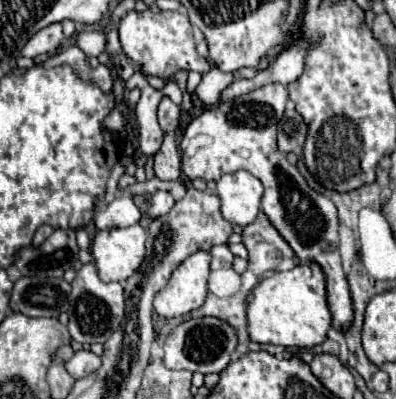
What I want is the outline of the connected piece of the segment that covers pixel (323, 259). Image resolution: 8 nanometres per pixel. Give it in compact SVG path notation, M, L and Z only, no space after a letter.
M267 84L249 94L237 96L235 100L219 102L217 108L205 110L201 116L191 120L179 144L183 152L181 170L189 180L201 178L205 182L219 180L223 174L237 170L247 170L257 176L265 188L261 210L269 222L285 238L303 264L321 264L327 276L333 328L345 334L353 324L353 304L339 256L337 208L325 194L309 188L303 174L289 164L287 154L277 148L277 124L283 116L287 100L289 94L283 84Z

